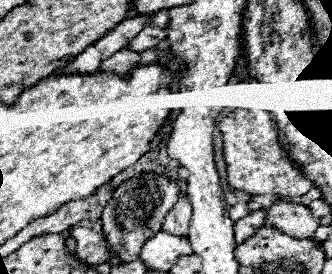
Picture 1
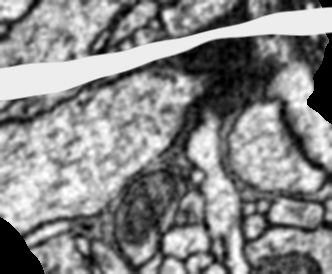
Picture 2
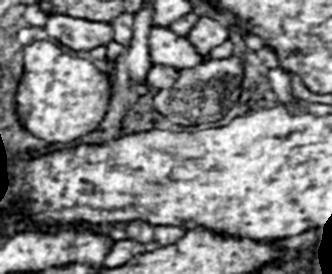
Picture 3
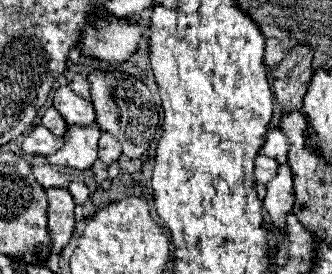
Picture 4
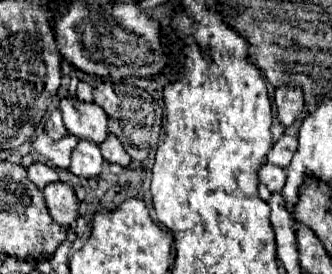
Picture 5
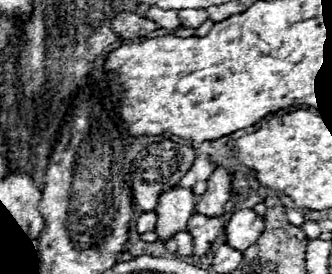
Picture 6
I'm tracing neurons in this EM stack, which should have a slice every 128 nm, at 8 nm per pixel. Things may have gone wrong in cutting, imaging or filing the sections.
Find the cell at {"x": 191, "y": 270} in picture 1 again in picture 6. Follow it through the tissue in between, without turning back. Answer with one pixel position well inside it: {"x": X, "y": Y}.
{"x": 182, "y": 243}

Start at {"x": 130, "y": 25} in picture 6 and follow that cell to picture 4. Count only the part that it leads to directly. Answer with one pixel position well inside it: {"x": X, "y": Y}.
{"x": 291, "y": 80}

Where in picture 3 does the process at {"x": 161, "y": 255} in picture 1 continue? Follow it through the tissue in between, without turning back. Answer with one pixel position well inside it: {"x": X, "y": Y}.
{"x": 164, "y": 48}

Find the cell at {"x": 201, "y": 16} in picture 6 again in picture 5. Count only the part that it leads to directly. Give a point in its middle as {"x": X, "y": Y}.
{"x": 274, "y": 179}

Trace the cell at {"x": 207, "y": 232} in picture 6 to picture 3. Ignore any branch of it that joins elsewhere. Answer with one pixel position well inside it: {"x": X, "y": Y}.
{"x": 168, "y": 7}

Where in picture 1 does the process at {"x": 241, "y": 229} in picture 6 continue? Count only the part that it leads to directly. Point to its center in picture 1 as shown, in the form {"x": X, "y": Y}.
{"x": 296, "y": 218}

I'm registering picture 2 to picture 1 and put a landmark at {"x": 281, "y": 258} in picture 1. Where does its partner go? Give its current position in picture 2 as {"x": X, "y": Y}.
{"x": 291, "y": 256}

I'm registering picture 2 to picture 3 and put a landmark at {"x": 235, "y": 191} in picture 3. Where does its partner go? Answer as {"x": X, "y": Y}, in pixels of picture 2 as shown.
{"x": 82, "y": 128}

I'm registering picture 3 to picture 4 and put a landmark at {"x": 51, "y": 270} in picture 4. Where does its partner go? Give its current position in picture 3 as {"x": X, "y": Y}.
{"x": 32, "y": 23}

